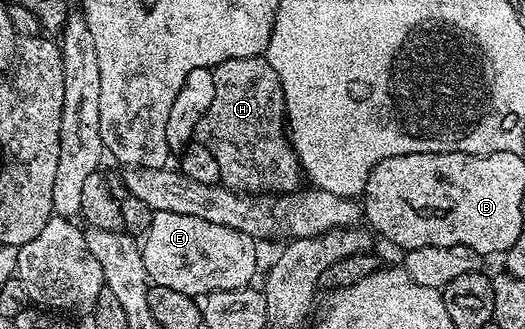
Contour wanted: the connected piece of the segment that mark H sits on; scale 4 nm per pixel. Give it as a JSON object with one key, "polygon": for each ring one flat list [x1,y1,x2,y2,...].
{"polygon":[[267,57,239,58,226,60,213,70,214,100,210,108,198,120,195,141,202,144,218,160,220,182,229,190,251,196,288,196,292,189,302,182,302,167,296,159,296,149,292,147,286,129,286,111,282,80,274,68,270,68]]}

